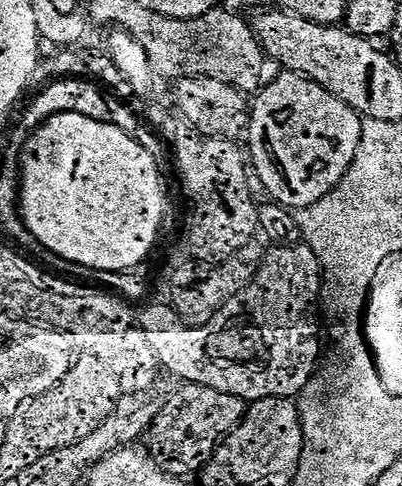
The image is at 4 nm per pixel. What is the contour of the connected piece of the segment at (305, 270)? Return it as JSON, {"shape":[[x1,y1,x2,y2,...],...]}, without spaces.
{"shape":[[305,244,274,248,269,252,271,254,256,270,250,285,222,307,225,314,242,314,242,318,238,318,238,326,234,326,230,334,222,334,218,342,210,342,214,374,210,374,210,370,202,370,202,378,206,378,206,382,214,382,214,390,242,398,248,404,269,398,297,399,319,373,318,361,322,358,324,330,318,327,318,301,322,298,324,271,320,260]]}

